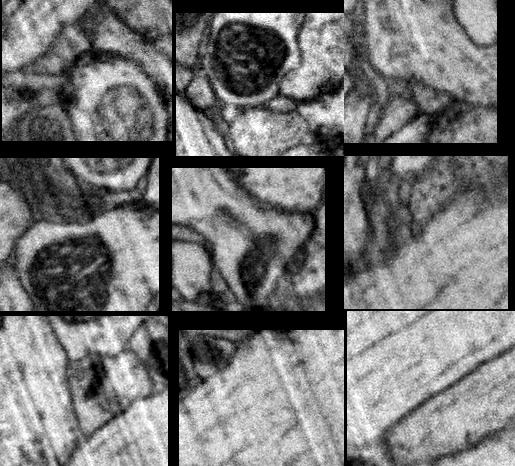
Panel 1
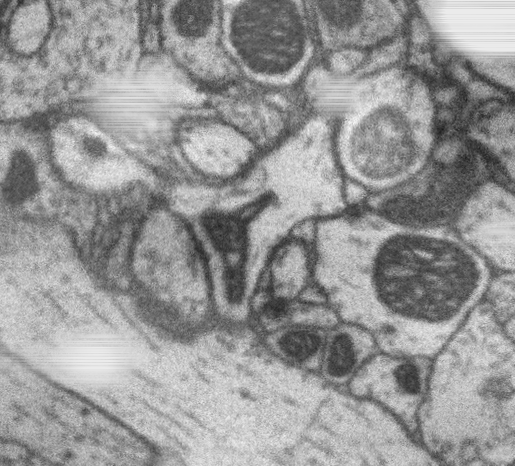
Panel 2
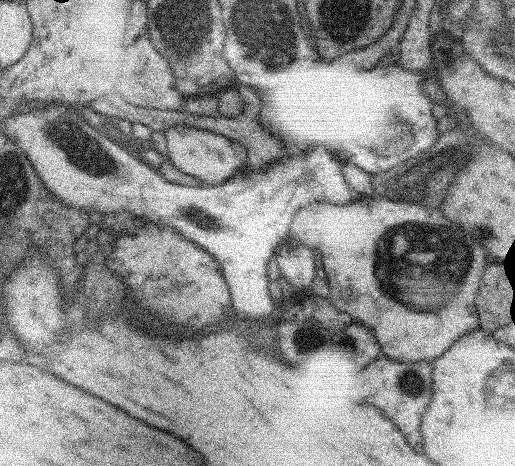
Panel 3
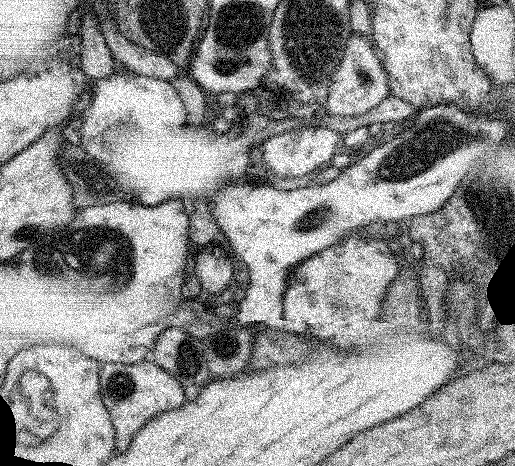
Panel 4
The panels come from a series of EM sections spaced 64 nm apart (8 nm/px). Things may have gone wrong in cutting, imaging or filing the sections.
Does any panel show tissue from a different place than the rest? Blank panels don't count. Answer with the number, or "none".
none

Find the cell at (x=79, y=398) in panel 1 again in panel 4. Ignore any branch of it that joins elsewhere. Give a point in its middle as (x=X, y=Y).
(x=135, y=394)

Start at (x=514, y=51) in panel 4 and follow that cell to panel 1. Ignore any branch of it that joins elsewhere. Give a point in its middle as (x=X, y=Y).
(x=485, y=14)

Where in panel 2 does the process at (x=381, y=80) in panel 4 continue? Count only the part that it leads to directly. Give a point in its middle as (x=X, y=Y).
(x=159, y=74)

